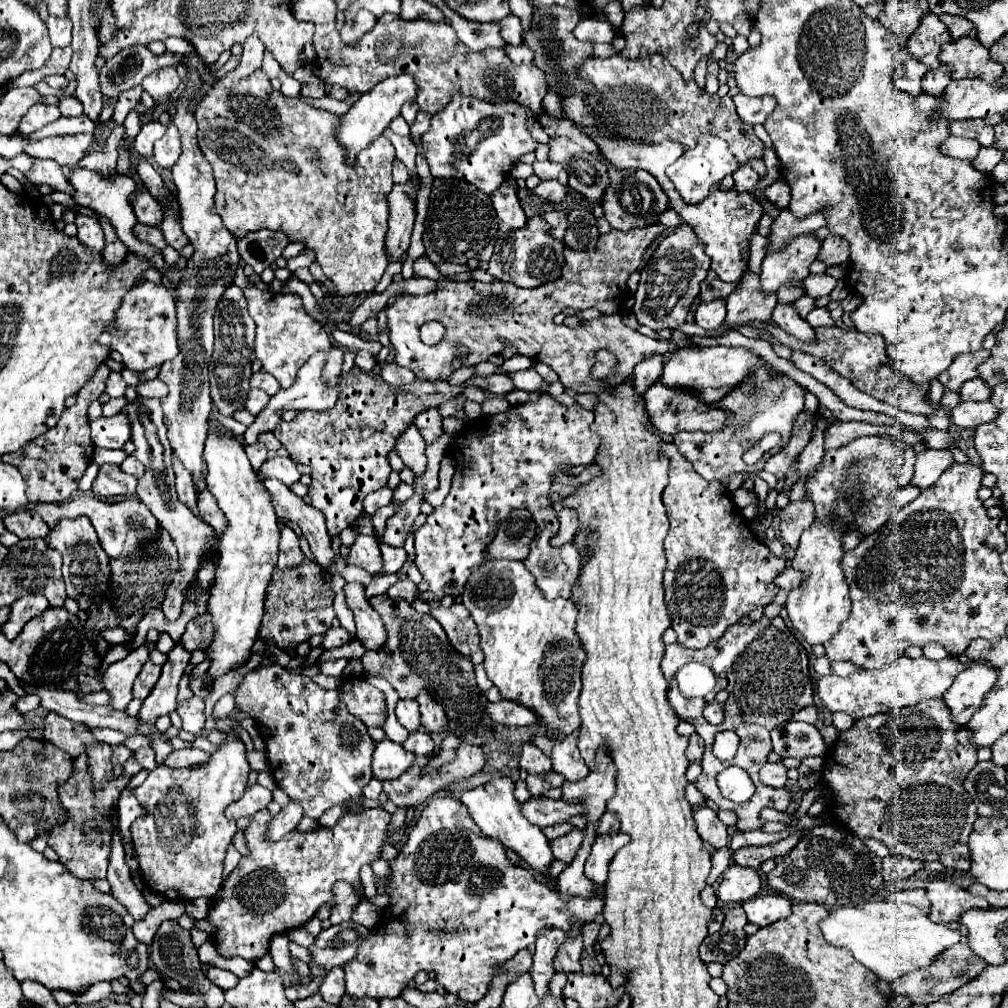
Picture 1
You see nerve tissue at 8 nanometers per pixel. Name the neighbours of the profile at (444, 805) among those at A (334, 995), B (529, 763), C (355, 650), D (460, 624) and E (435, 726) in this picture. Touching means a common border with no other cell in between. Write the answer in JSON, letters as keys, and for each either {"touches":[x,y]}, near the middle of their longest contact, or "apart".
{"A":{"touches":[344,979]},"B":"apart","C":"apart","D":"apart","E":"apart"}

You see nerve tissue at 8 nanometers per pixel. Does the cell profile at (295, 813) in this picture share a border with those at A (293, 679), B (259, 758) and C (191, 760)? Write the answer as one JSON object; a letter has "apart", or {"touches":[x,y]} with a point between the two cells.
{"A":{"touches":[299,804]},"B":"apart","C":"apart"}

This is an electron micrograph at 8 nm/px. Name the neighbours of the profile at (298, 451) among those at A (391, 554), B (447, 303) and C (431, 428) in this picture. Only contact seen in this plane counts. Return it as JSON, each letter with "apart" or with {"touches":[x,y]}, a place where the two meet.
{"A":"apart","B":{"touches":[432,379]},"C":{"touches":[423,411]}}

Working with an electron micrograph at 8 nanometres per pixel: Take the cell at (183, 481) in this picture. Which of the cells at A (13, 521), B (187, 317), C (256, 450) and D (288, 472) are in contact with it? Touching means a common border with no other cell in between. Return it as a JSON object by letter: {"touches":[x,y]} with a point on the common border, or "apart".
{"A":"apart","B":{"touches":[187,470]},"C":"apart","D":"apart"}

